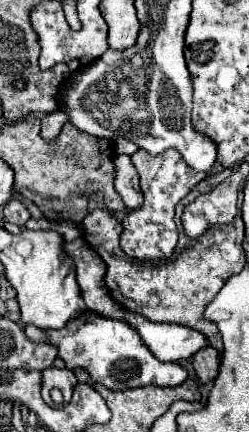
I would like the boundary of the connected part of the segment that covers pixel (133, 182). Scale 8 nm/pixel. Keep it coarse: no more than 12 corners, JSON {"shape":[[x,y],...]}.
{"shape":[[115,156],[115,190],[129,210],[143,196],[129,156]]}

